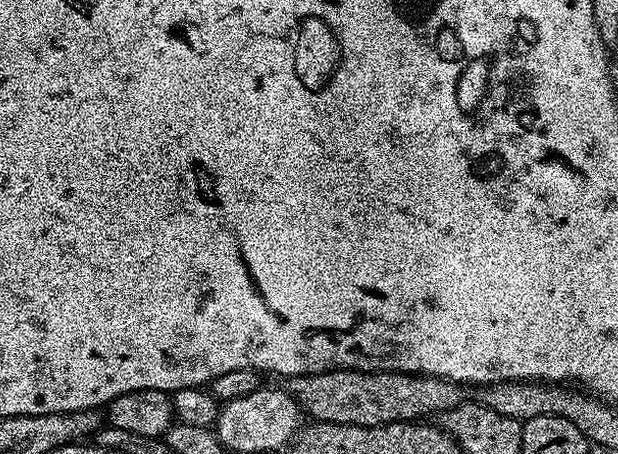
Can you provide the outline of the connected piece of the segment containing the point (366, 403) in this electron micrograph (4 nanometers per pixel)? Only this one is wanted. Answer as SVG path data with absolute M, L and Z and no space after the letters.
M323 371L317 375L294 375L287 383L286 390L296 398L301 412L305 416L313 415L311 418L318 423L381 427L383 423L424 421L429 418L427 415L439 416L462 401L462 387L459 383L433 375L407 375L401 371Z

